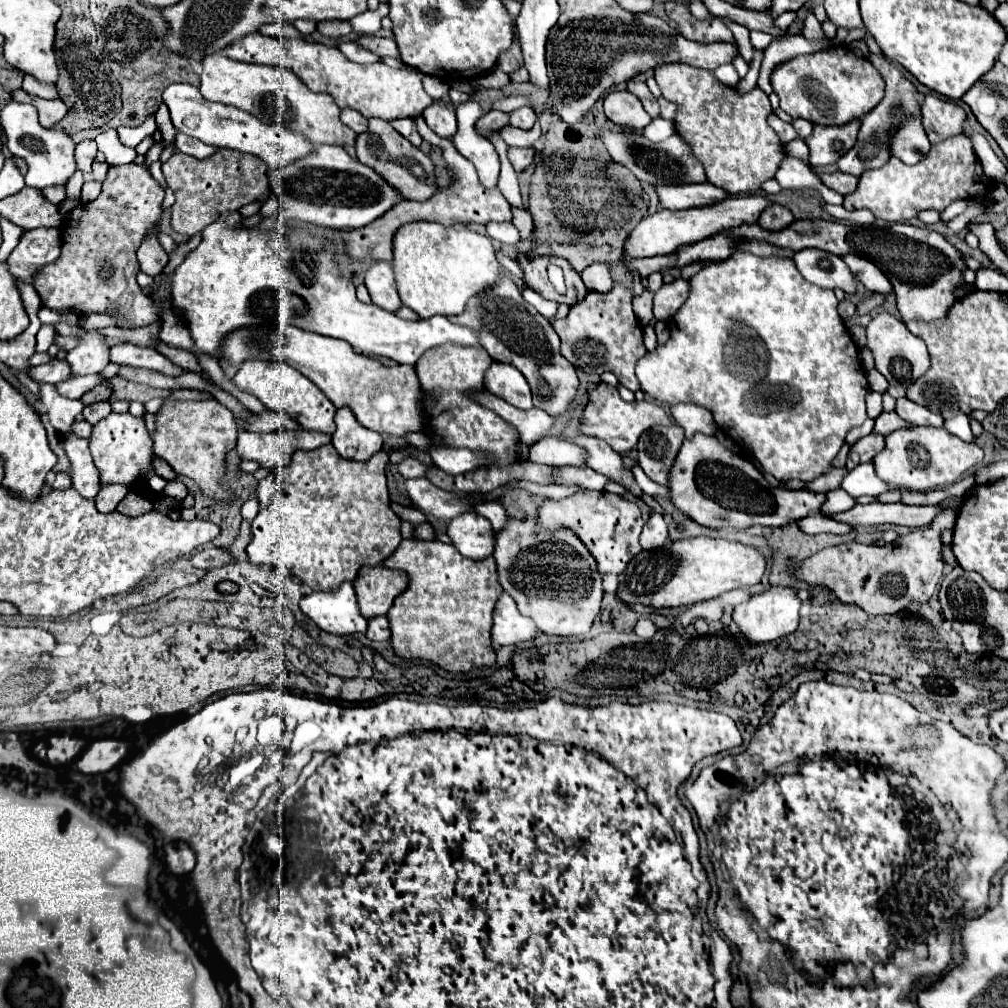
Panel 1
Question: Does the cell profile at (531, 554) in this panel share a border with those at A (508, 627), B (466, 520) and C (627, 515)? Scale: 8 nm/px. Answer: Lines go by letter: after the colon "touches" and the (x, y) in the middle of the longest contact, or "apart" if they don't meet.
A: touches (519, 610)
B: touches (494, 543)
C: touches (572, 531)

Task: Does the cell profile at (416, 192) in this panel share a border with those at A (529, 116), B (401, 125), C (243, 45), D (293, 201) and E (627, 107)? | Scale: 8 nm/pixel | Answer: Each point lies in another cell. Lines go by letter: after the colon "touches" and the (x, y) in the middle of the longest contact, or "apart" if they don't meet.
A: apart
B: touches (402, 135)
C: touches (379, 118)
D: touches (381, 176)
E: apart

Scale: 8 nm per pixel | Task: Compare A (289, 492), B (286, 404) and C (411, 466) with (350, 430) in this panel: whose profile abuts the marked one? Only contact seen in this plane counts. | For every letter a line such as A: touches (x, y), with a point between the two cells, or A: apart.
A: touches (352, 459)
B: touches (334, 421)
C: apart

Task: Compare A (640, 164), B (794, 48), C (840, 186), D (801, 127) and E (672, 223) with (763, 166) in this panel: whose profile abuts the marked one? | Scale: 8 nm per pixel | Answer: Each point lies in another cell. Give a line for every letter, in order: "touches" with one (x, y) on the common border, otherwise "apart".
A: touches (693, 154)
B: touches (762, 90)
C: apart
D: apart
E: touches (742, 195)

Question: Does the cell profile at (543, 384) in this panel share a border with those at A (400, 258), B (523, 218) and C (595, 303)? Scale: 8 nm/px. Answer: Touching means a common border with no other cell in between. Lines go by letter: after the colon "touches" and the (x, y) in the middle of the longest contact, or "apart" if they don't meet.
A: touches (479, 295)
B: apart
C: touches (560, 346)

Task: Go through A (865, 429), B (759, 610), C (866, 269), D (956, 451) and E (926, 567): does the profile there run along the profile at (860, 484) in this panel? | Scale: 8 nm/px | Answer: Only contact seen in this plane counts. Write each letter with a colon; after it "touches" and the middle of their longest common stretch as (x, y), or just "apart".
A: apart
B: apart
C: apart
D: touches (881, 478)
E: apart

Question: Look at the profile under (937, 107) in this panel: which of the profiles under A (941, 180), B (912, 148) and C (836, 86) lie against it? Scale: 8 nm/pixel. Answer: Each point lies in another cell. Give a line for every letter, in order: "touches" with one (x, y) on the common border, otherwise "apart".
A: touches (947, 138)
B: touches (924, 130)
C: apart

